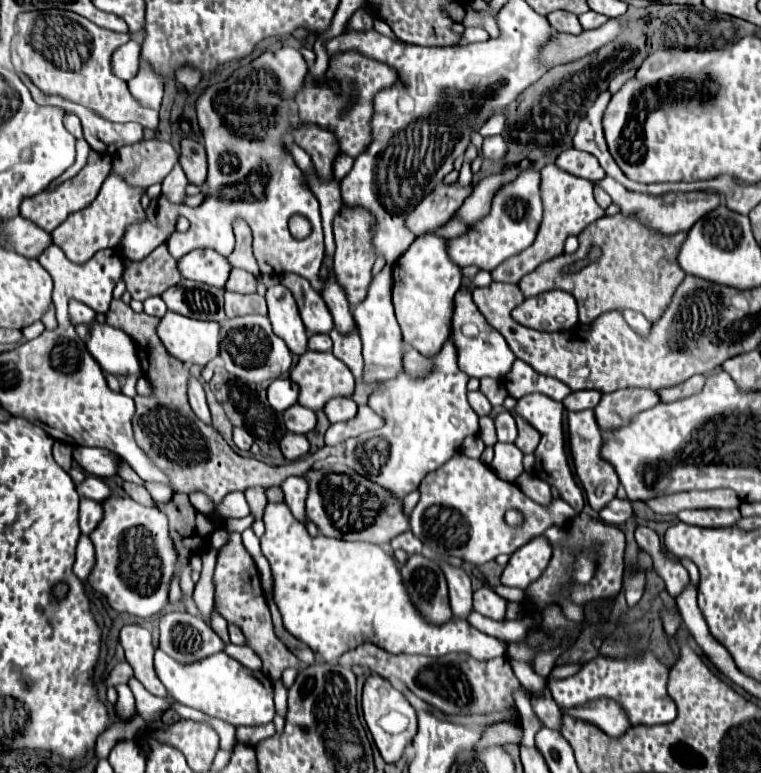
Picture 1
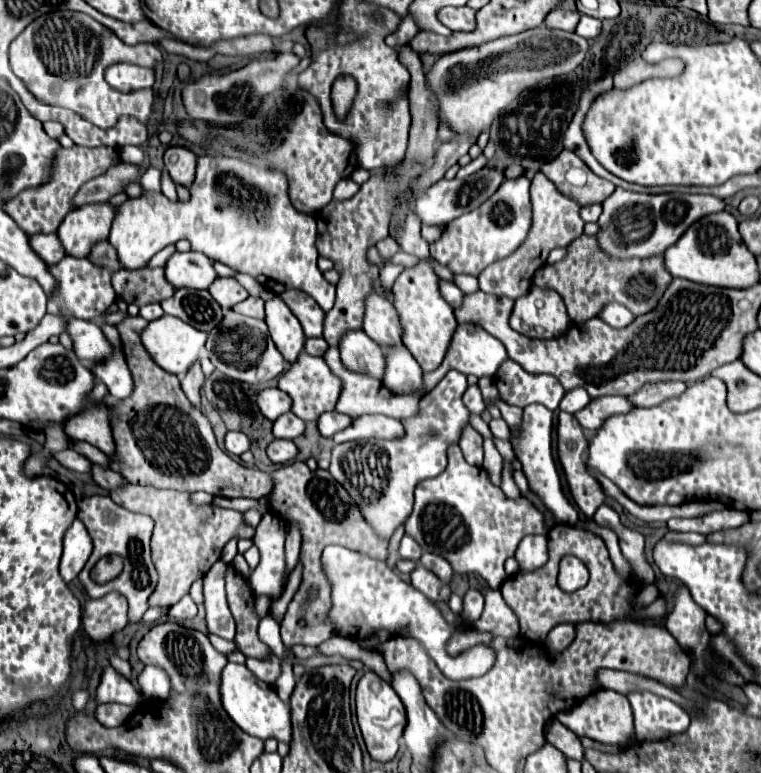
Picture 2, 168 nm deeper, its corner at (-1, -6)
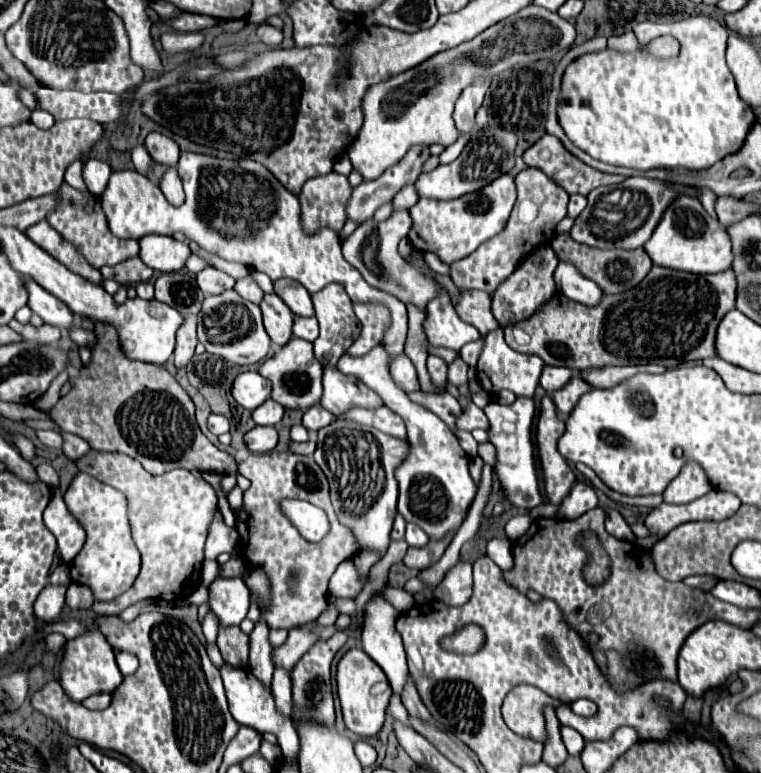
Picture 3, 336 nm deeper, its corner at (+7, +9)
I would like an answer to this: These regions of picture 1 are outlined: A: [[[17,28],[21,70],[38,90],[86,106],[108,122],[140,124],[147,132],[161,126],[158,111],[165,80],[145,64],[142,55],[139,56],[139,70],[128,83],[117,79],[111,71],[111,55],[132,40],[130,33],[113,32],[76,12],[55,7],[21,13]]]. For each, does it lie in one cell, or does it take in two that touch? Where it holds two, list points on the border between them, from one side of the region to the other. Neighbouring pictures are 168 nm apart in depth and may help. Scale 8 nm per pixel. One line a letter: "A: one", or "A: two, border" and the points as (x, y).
A: two, border (128, 83), (127, 86), (130, 93), (137, 100), (147, 108), (157, 111)

